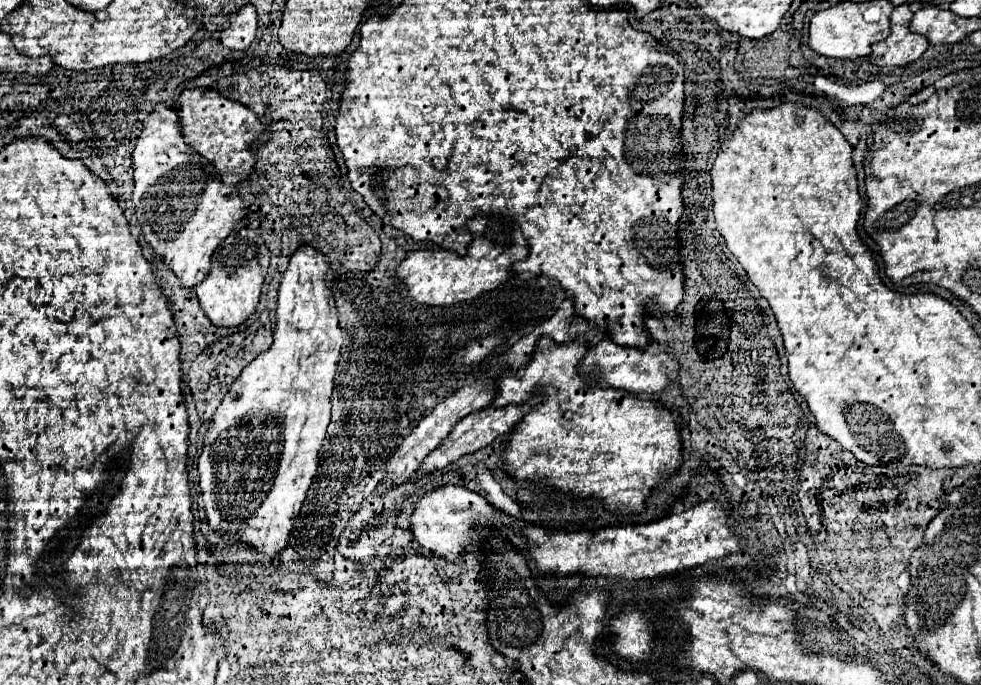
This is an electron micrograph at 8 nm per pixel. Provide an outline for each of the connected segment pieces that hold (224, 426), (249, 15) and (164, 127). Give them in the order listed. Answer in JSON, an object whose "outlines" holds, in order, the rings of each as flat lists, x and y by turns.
{"outlines":[[[300,247,292,255,280,283,274,343,246,365,232,383,228,395,210,419,210,427,204,435,204,449,198,457,200,491,210,529,236,535,242,543,268,559,276,559,290,543,290,533,320,465,318,453,330,423,330,395,342,347,342,329,338,327,338,313,330,287,332,269,328,257,312,247]],[[244,5,230,15,230,27,222,31,222,45,228,49,248,49,256,33,256,9,254,5]],[[164,105,154,109,142,121,142,133,138,135,136,145,132,149,132,161,134,161,132,201,146,241,158,253,158,257,164,259,170,271,182,281,182,287,190,289,200,285,204,277,210,273,210,257,214,249,232,231,242,227,242,219,246,217,246,207,242,203,242,197,238,195,238,189,234,185,222,183,216,169,184,143,178,125,178,113]]]}

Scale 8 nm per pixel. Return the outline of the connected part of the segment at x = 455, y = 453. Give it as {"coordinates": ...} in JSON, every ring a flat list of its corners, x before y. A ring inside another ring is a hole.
{"coordinates":[[508,405,508,407,504,407,504,409,484,407,482,411,464,417,464,419,450,431,450,435,440,443,440,447,438,447,436,451,432,451,432,453,422,461,422,465,418,467,418,471,414,473,414,477,412,477,410,481,418,481,418,479,422,479,422,477,426,477,426,475,430,475,430,473,434,473,434,471,444,469,446,465,454,463,456,459,460,459,460,457,464,457,464,455,470,455,470,453,476,453,476,451,484,449,484,447,490,445,498,435,508,433,508,431,520,421,520,417,522,417,526,411,528,411,528,405]]}

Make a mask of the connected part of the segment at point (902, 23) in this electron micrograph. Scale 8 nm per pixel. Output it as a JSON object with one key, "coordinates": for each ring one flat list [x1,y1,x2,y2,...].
{"coordinates":[[908,5,894,7,892,11,892,33,872,45,870,61,874,65,894,65,904,67,908,63,914,63,922,57,922,53,928,49,928,39,922,35,912,33,910,21,912,21,912,9]]}

